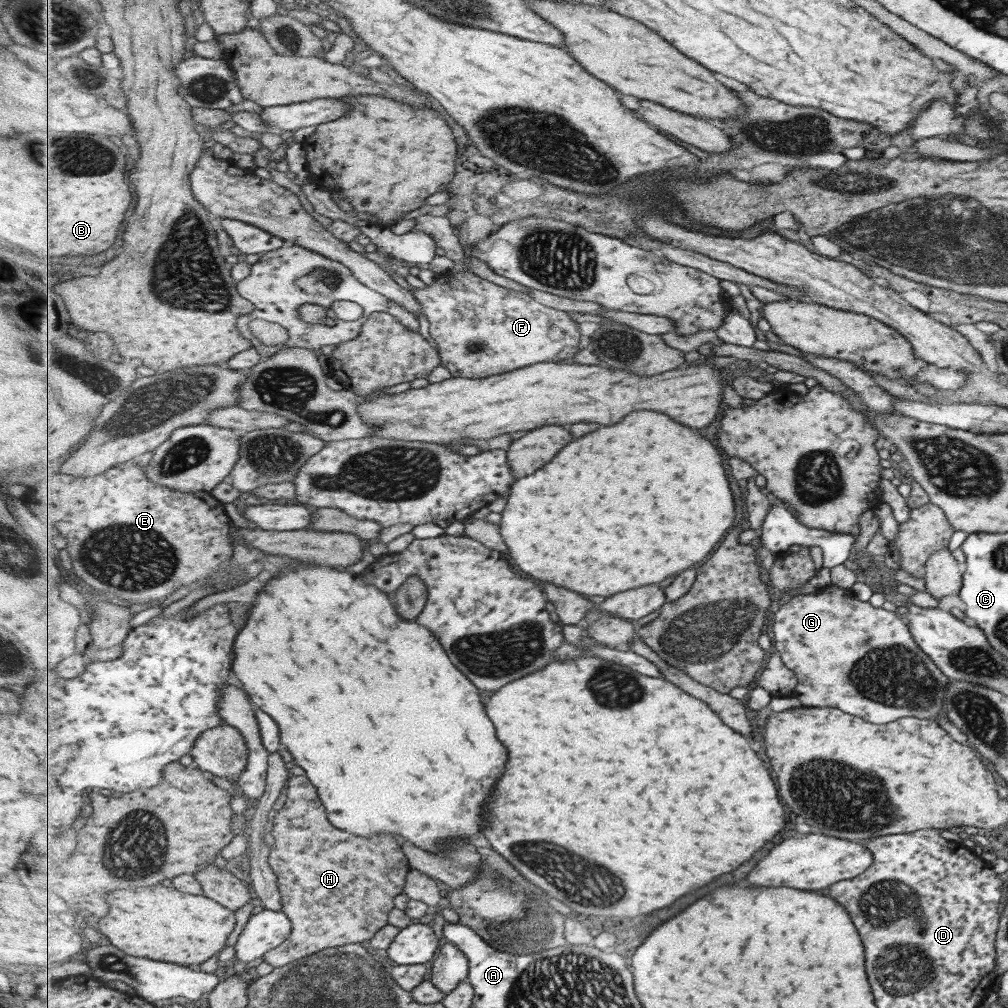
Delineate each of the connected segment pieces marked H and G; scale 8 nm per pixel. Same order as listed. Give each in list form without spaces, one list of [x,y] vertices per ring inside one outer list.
[[[307,775],[293,776],[288,782],[288,794],[284,806],[273,818],[272,837],[275,844],[269,862],[277,874],[277,884],[283,895],[282,910],[294,924],[291,936],[281,946],[270,950],[263,960],[275,967],[285,967],[298,960],[306,960],[317,952],[352,943],[371,940],[384,926],[389,925],[389,913],[396,907],[395,898],[405,891],[409,872],[413,868],[404,854],[402,846],[392,835],[375,835],[371,838],[371,854],[377,850],[377,858],[351,859],[353,834],[335,828],[329,822],[328,812],[317,787]]]
[[[829,584],[811,594],[797,594],[774,617],[774,646],[785,666],[796,671],[799,685],[795,695],[803,706],[837,708],[877,725],[907,716],[933,719],[944,710],[942,700],[950,679],[922,653],[905,621],[893,612],[861,602],[848,589]]]

